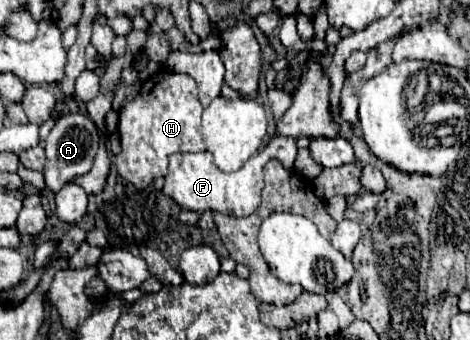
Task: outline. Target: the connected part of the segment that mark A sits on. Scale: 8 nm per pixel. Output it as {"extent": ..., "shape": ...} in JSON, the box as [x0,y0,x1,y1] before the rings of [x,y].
{"extent":[43,113,99,193],"shape":[[[81,113],[61,115],[61,119],[55,123],[55,127],[51,129],[45,141],[47,163],[43,173],[45,173],[45,185],[51,193],[57,193],[69,181],[89,173],[89,169],[93,167],[93,157],[97,153],[97,141],[99,141],[99,131],[87,115],[81,115]]]}

